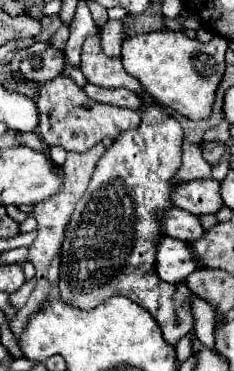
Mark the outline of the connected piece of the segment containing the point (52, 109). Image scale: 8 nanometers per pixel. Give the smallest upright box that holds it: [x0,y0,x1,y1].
[37,76,139,152]

